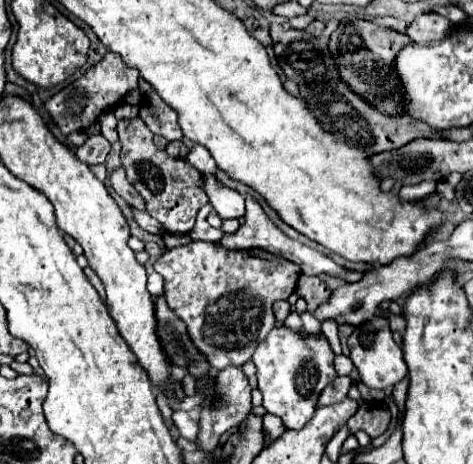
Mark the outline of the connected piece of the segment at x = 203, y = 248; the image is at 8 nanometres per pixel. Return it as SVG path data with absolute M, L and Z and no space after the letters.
M189 242L161 254L161 258L155 262L155 272L165 278L167 304L187 324L189 338L197 350L215 370L221 370L227 366L243 366L247 360L251 360L257 344L265 340L269 330L277 324L271 310L273 302L289 298L289 294L295 290L301 268L281 256L273 256L271 252L225 250L211 242Z

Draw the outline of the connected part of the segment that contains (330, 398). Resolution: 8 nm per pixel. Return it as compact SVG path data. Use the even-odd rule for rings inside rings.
M337 376L337 378L321 392L321 396L317 398L317 408L321 408L321 406L331 406L331 404L341 402L341 400L347 396L349 388L351 388L351 378L349 378L349 376Z

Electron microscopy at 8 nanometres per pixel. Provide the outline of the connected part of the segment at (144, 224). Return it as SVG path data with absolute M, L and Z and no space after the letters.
M133 212L135 214L135 220L137 220L137 224L143 228L143 230L147 230L147 232L151 232L151 234L163 234L165 230L163 230L163 226L155 220L155 218L151 218L147 212Z

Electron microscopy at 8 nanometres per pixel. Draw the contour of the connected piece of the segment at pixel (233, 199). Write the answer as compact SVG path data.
M203 176L205 180L205 192L209 196L209 202L213 204L215 212L227 220L227 218L241 218L245 214L245 202L243 196L237 190L231 188L219 188L215 182L215 176Z

